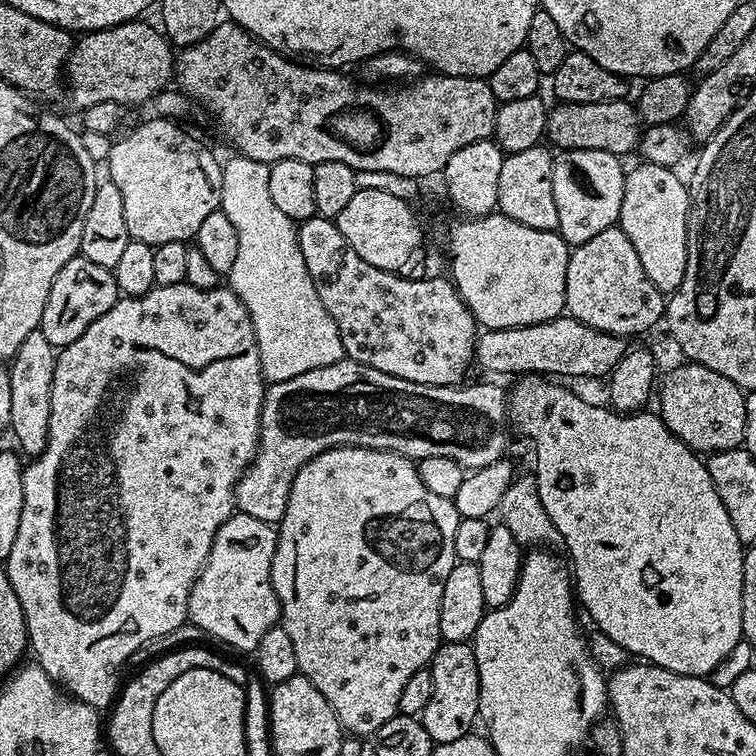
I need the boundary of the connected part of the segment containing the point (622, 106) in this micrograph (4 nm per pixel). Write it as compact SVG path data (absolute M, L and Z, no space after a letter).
M627 99L585 104L557 103L548 113L547 139L553 140L557 149L606 150L624 158L627 152L635 153L640 143L642 121Z

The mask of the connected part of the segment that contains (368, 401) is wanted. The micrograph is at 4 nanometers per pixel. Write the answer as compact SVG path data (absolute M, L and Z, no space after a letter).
M345 358L330 366L318 366L318 370L306 370L306 374L298 374L298 378L268 384L260 415L260 444L256 447L256 456L236 484L236 508L250 514L250 518L258 518L258 522L279 525L282 514L286 514L286 498L290 498L294 474L298 474L310 458L347 444L397 452L413 462L431 456L454 458L454 462L466 470L485 468L498 462L507 453L504 451L508 448L510 433L506 392L496 384L472 383L426 386L406 382L406 378L394 378L394 374L382 374L382 370Z

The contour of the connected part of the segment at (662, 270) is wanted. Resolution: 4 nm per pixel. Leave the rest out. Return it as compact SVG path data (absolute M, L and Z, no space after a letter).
M640 162L637 168L629 167L624 178L622 190L622 208L618 227L630 238L638 259L642 262L642 270L646 270L646 278L654 282L654 286L665 294L670 294L682 286L682 278L686 275L686 258L688 257L688 209L690 207L690 188L676 177L671 168L663 168L657 164Z

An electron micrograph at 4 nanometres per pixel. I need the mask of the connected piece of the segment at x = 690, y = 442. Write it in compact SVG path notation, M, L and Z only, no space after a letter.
M684 362L681 365L681 368L674 369L665 380L663 377L658 388L658 414L664 419L666 426L686 447L697 454L725 452L741 447L746 422L745 389L701 364Z

